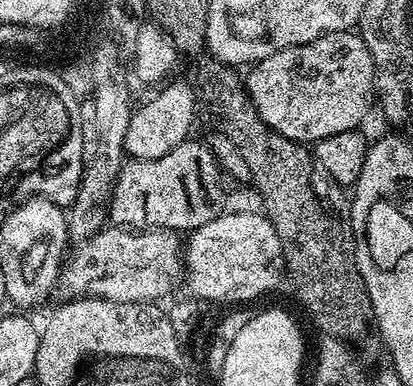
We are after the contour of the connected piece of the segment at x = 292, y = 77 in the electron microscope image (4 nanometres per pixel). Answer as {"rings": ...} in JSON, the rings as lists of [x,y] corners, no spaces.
{"rings":[[[356,30],[336,31],[320,35],[298,47],[288,47],[271,53],[267,58],[252,64],[253,71],[244,76],[243,82],[253,108],[263,122],[283,137],[296,143],[308,144],[323,137],[335,137],[335,133],[356,131],[362,125],[369,106],[374,106],[374,73],[367,45]]]}

